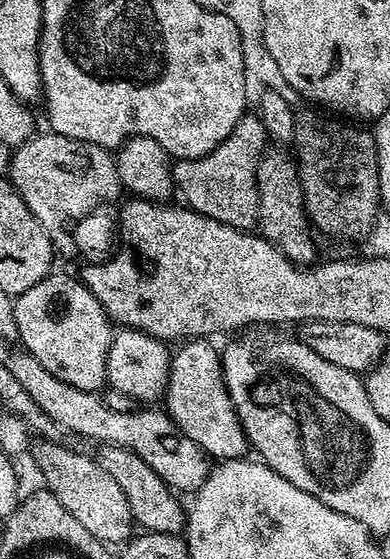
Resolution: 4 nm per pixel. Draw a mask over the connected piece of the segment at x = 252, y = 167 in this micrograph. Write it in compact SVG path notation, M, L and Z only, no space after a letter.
M245 114L234 130L210 154L193 160L176 160L172 165L172 182L177 193L184 195L183 203L206 218L214 218L226 226L252 230L260 219L260 190L256 181L260 157L265 151L264 121L256 114Z

